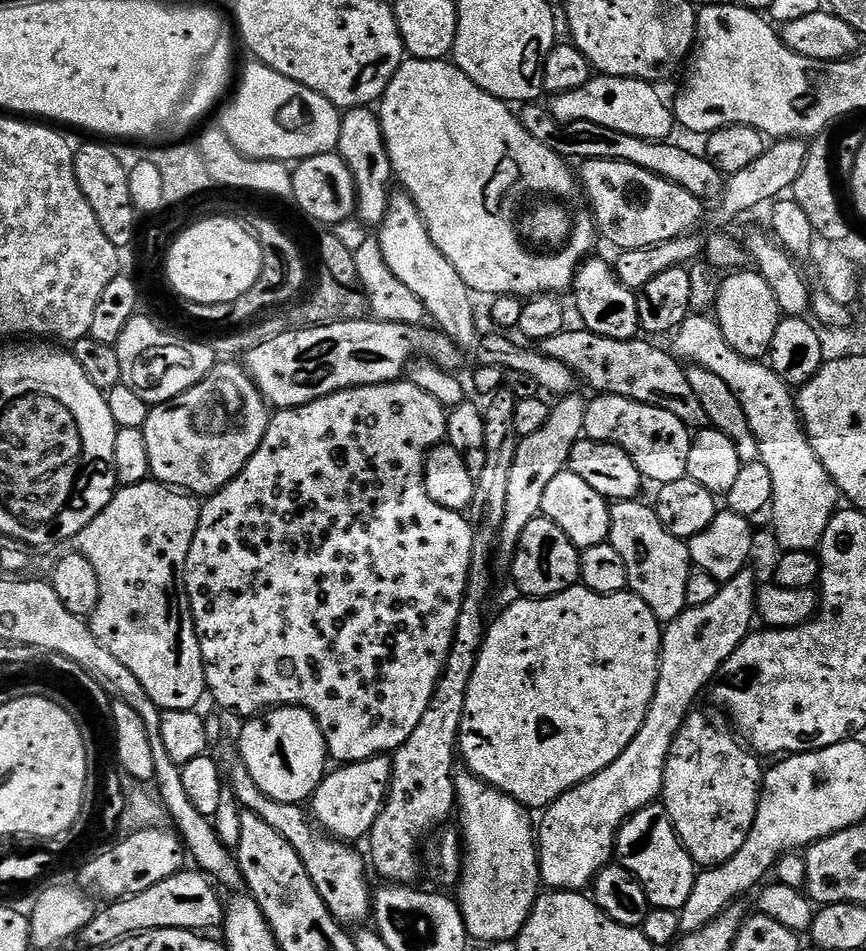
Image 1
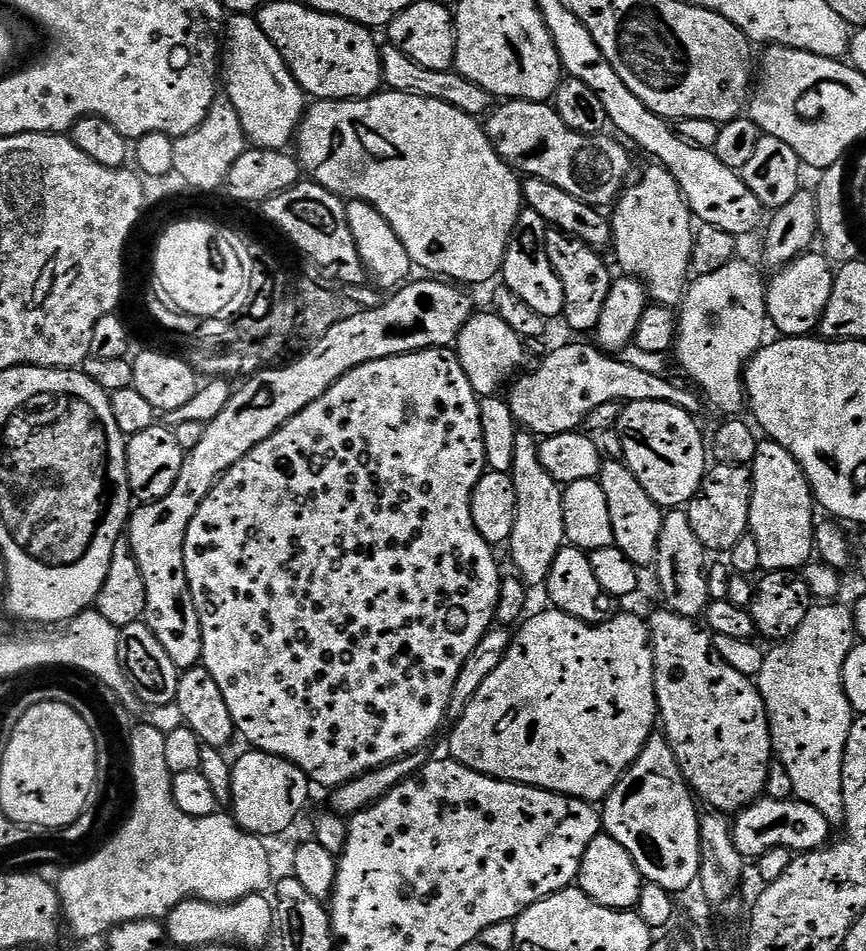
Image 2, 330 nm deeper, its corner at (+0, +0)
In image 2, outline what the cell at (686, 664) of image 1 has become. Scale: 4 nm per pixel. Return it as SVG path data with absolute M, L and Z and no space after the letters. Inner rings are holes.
M767 438L756 445L751 465L753 494L748 527L758 542L758 558L764 572L800 570L813 559L818 505L802 466L778 442Z

